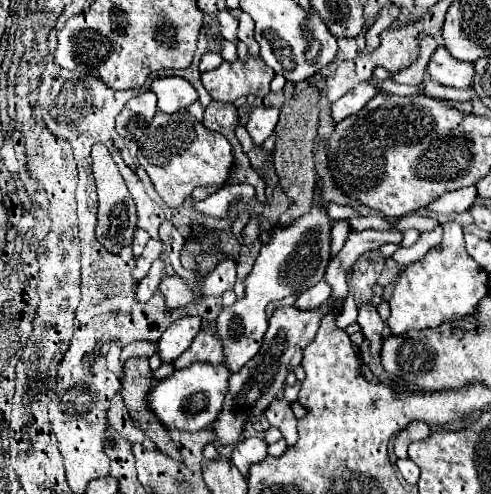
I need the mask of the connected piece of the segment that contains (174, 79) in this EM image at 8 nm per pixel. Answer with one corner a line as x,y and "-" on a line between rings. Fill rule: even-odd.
178,76
154,78
150,88
158,96
158,110
166,114
174,114
180,108
190,106
198,100
198,92
194,90
194,86

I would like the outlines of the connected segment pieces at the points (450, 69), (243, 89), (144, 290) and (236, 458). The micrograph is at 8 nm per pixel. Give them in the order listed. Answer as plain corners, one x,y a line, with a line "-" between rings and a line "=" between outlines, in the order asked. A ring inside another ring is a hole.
440,46
434,54
432,60
428,62
426,68
430,80
442,84
442,86
452,86
458,90
464,90
470,86
472,76
474,76
474,66
470,62
456,62
444,46
=
248,56
246,64
236,60
234,64
222,62
220,68
204,72
202,84
216,102
234,102
240,96
254,94
264,98
270,92
270,80
274,70
264,64
262,58
=
158,258
158,260
152,264
150,272
146,274
146,278
142,278
142,280
138,282
138,286
136,286
136,298
138,298
140,302
148,302
148,300
154,296
154,292
156,292
156,288
160,286
160,282
162,282
164,276
166,276
166,272
164,272
164,260
=
246,438
244,442
236,444
236,448
232,450
230,462
240,470
244,478
248,478
248,468
266,458
266,448
268,444
260,438

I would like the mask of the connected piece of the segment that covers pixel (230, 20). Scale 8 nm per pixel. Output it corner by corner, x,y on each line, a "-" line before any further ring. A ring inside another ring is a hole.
228,10
218,12
218,20
220,20
222,36
224,36
228,42
238,44
238,20
236,20

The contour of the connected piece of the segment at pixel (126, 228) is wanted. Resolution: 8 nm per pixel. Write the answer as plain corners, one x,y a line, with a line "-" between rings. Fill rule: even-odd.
104,144
92,146
92,172
98,188
98,226
96,226
96,238
98,242
112,254
118,254
122,248
132,244
132,236
136,232
136,204
126,188
124,178
120,176
120,170
116,162
112,160
108,148

